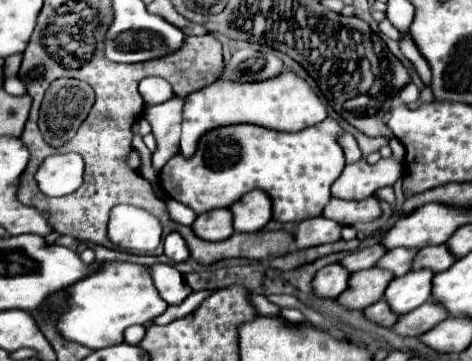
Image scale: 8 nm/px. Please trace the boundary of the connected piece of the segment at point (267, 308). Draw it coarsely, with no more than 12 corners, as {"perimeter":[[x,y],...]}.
{"perimeter":[[250,294],[260,316],[280,316],[280,308],[266,296]]}

